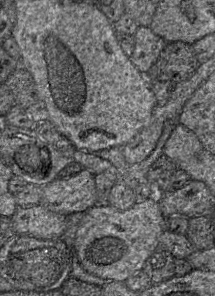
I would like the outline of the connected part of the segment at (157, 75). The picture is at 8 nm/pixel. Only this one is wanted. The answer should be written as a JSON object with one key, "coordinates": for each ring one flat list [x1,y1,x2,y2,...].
{"coordinates":[[184,42,167,43,157,61,146,74,150,82,177,84,188,79,199,66,192,45]]}

